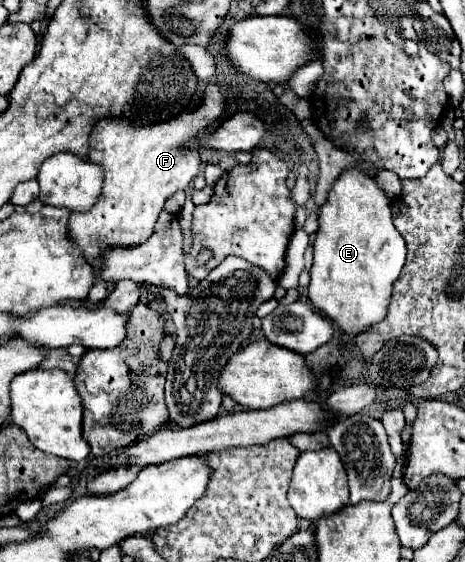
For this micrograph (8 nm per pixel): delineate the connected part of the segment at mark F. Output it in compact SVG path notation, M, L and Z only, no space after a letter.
M211 84L211 86L207 86L205 100L197 110L181 112L177 118L171 118L167 122L135 128L127 120L101 120L95 126L95 132L91 132L91 140L89 140L87 160L103 166L103 190L101 190L97 204L89 212L83 212L83 214L73 212L71 214L69 232L67 232L71 242L79 244L85 260L95 268L95 272L101 270L103 252L107 248L143 244L153 234L153 226L155 226L155 222L163 210L165 200L171 198L177 190L185 190L201 170L199 150L187 152L185 144L195 136L205 136L209 132L209 126L213 126L215 120L221 116L223 108L225 108L225 98L223 98L221 90L215 84Z

